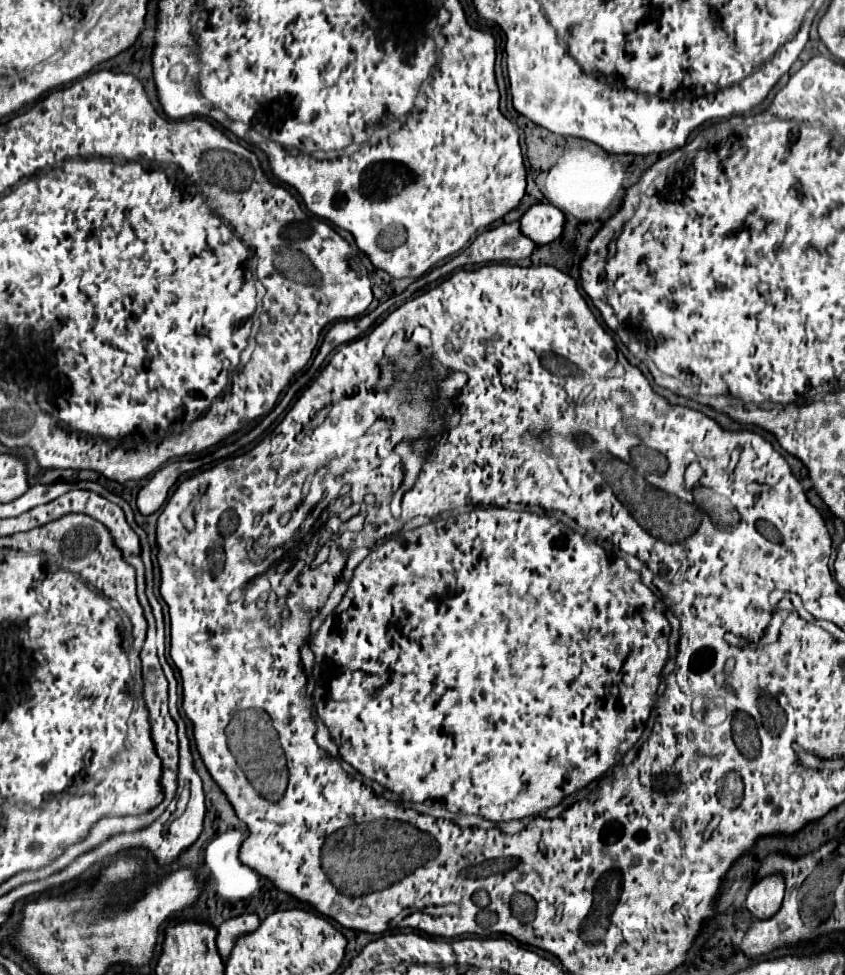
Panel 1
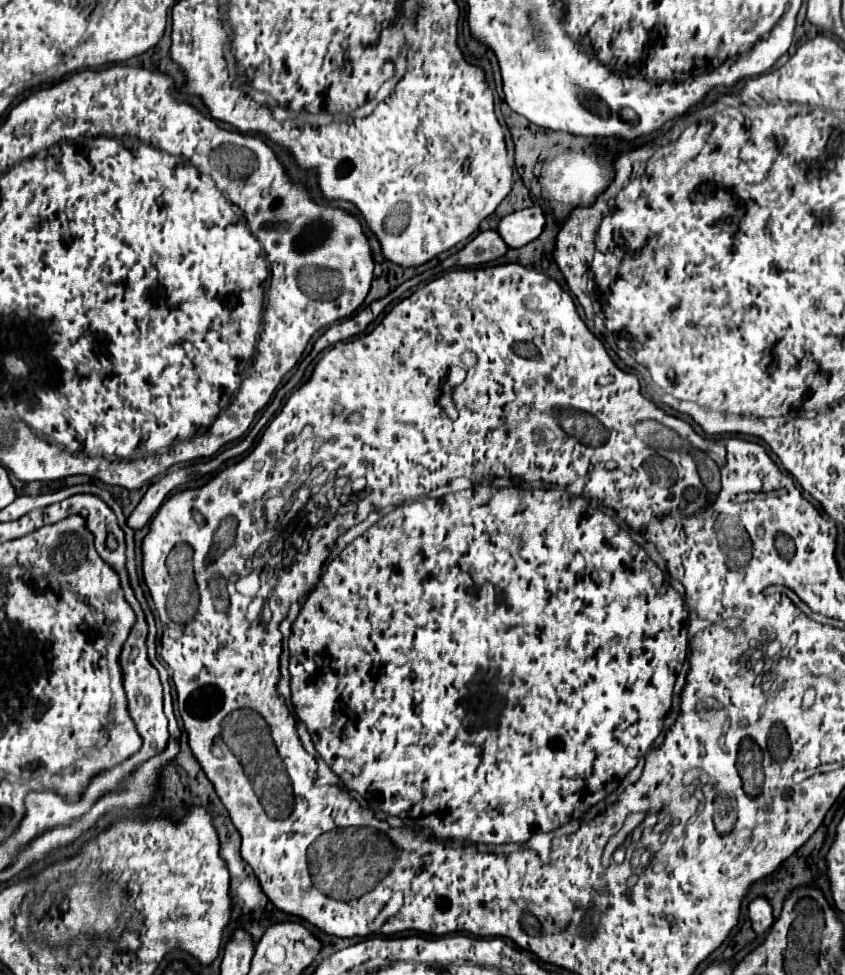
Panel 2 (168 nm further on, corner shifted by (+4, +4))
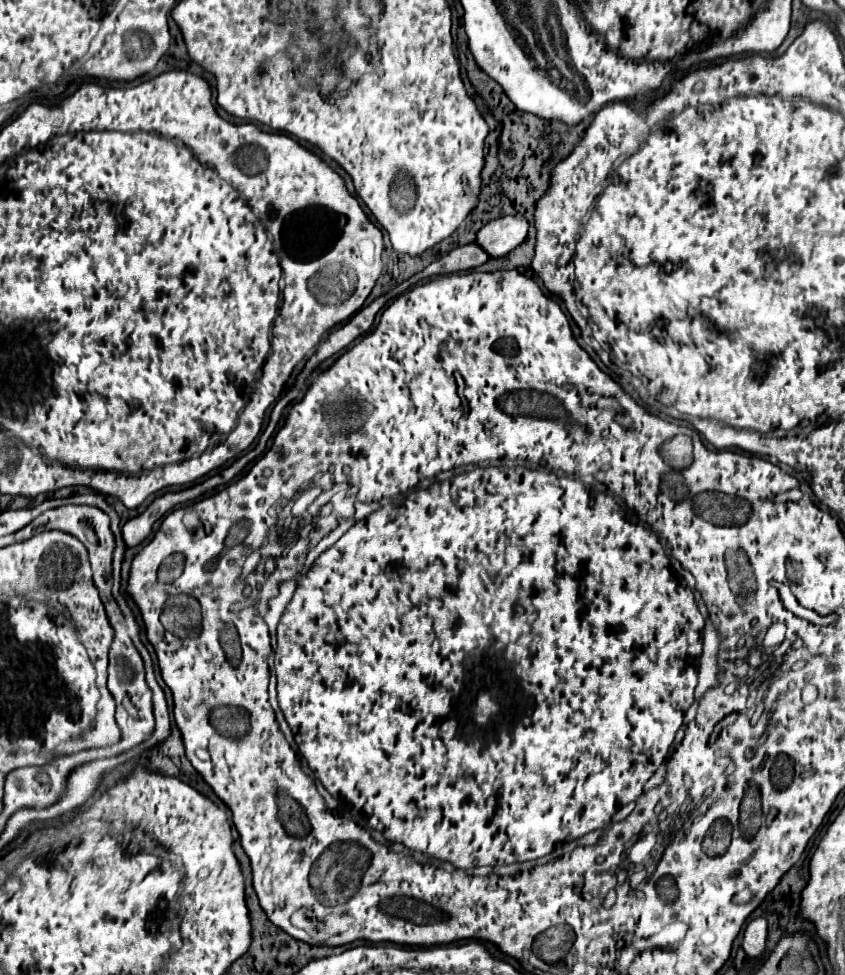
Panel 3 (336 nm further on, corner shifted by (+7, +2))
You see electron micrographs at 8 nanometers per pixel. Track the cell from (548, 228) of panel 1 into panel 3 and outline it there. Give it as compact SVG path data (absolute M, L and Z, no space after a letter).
M504 216L488 222L476 232L476 244L488 252L490 258L500 258L524 242L528 222L518 216Z

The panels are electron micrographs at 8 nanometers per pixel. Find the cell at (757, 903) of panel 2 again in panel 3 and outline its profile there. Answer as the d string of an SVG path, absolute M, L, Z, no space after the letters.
M754 918L744 930L742 938L742 950L748 958L758 958L766 948L766 920Z

